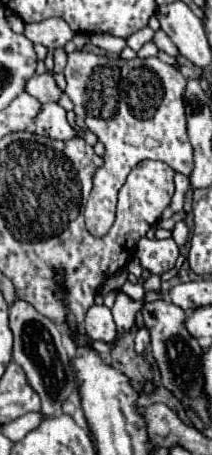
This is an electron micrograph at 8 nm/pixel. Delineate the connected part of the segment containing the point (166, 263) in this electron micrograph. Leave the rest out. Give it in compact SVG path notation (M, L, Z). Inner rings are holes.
M139 239L135 247L135 255L139 257L141 265L149 269L153 275L161 275L175 267L175 261L179 257L179 247L173 239Z

